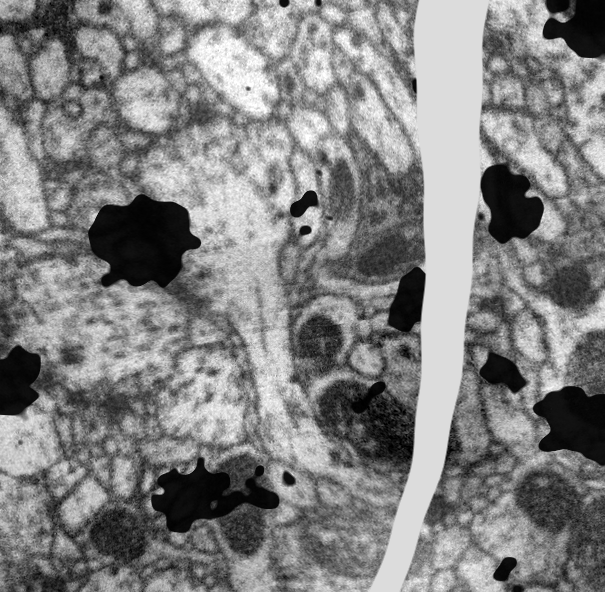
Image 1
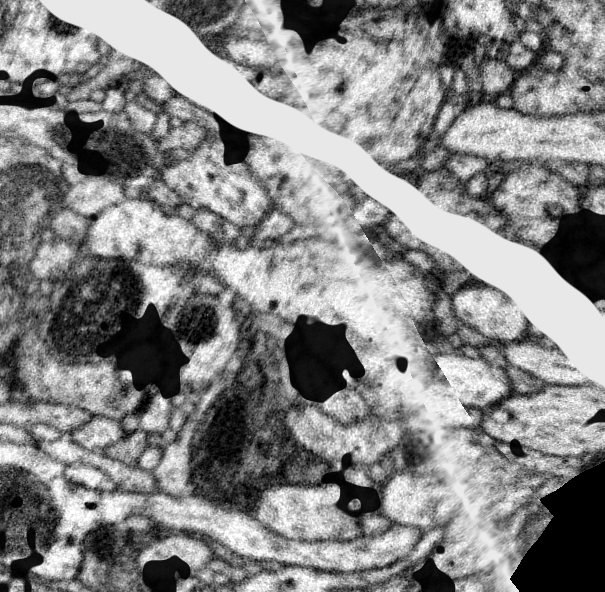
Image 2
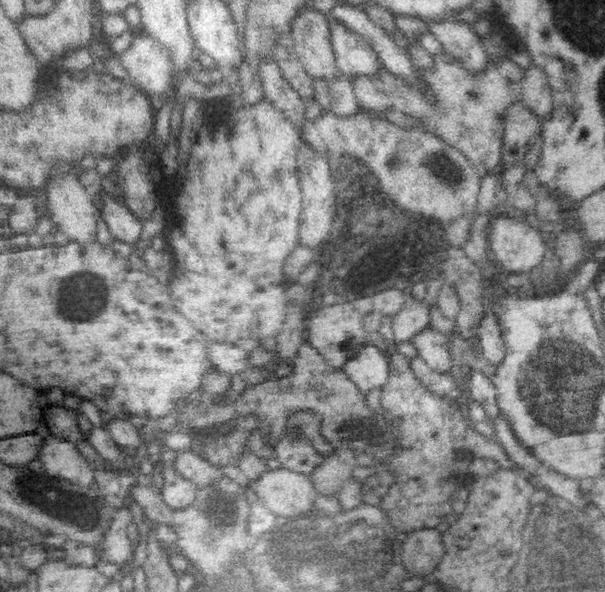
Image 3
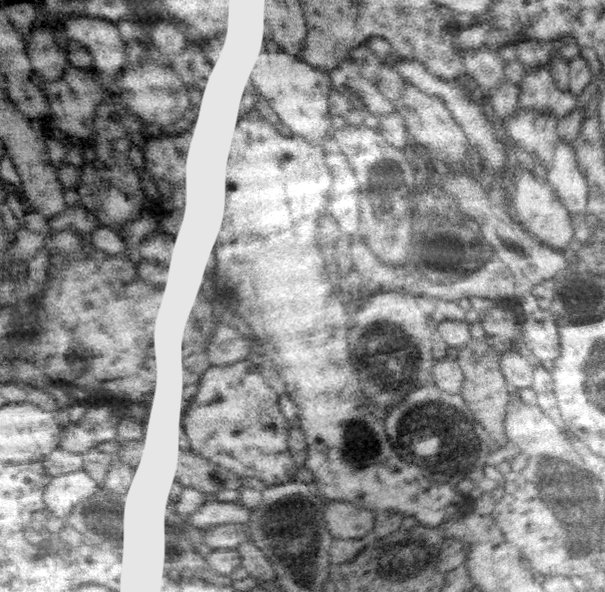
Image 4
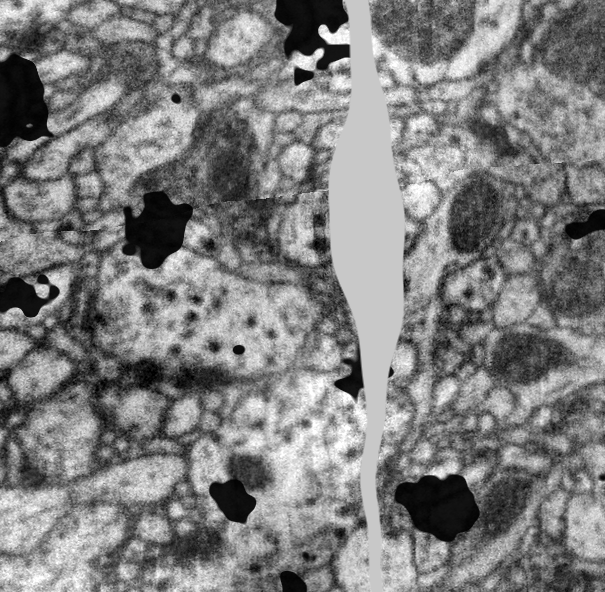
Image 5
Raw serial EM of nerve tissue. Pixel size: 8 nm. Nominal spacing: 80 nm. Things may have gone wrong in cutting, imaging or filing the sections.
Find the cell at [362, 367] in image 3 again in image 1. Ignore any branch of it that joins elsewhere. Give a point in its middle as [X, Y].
[367, 360]

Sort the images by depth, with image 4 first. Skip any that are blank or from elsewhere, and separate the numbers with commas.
4, 1, 2, 5, 3

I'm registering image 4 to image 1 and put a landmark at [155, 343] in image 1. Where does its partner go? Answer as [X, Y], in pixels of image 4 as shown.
[189, 360]

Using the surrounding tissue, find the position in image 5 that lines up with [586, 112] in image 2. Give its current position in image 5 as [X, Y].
[48, 533]

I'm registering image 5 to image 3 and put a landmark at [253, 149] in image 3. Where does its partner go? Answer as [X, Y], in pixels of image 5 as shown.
[126, 279]

